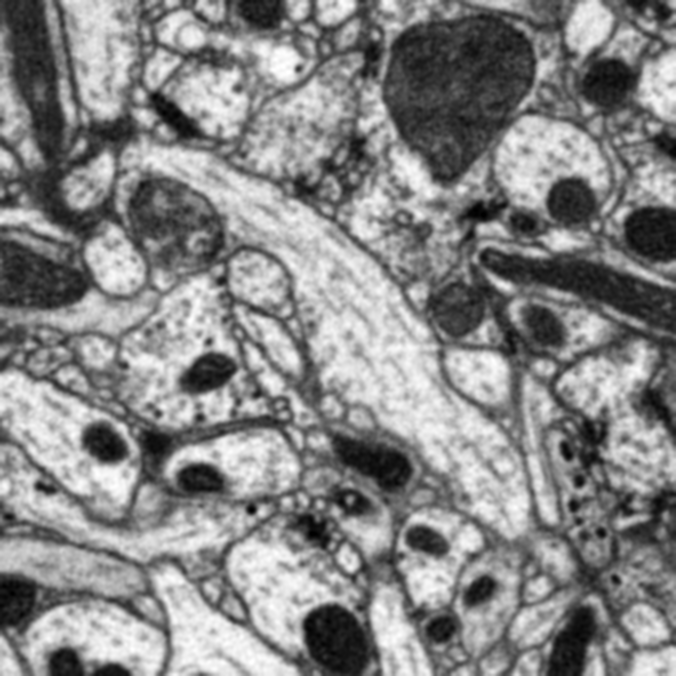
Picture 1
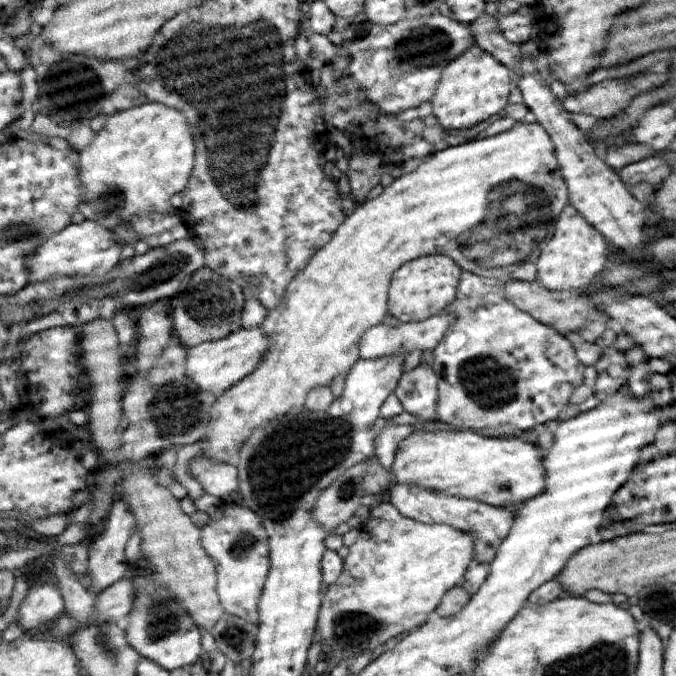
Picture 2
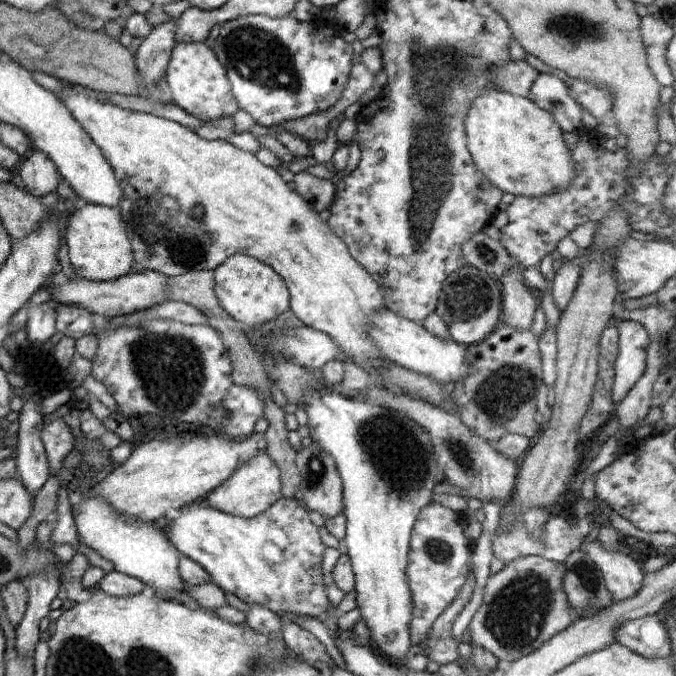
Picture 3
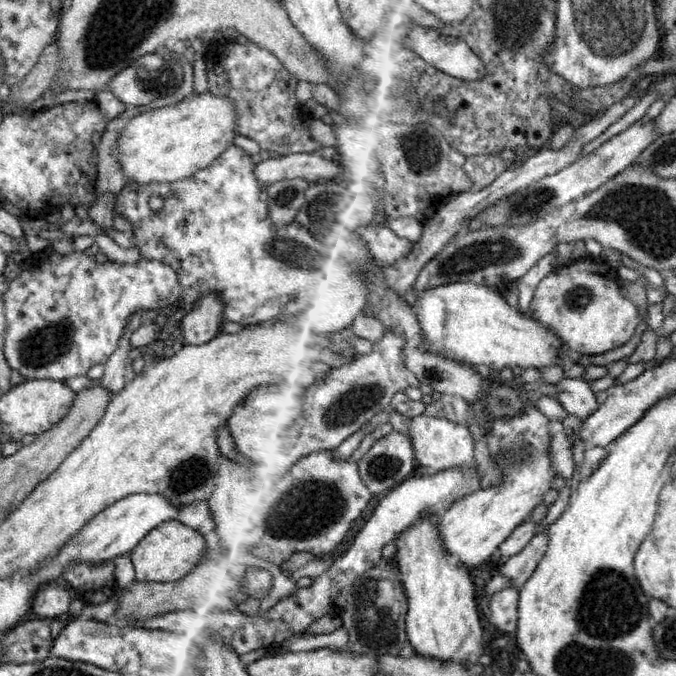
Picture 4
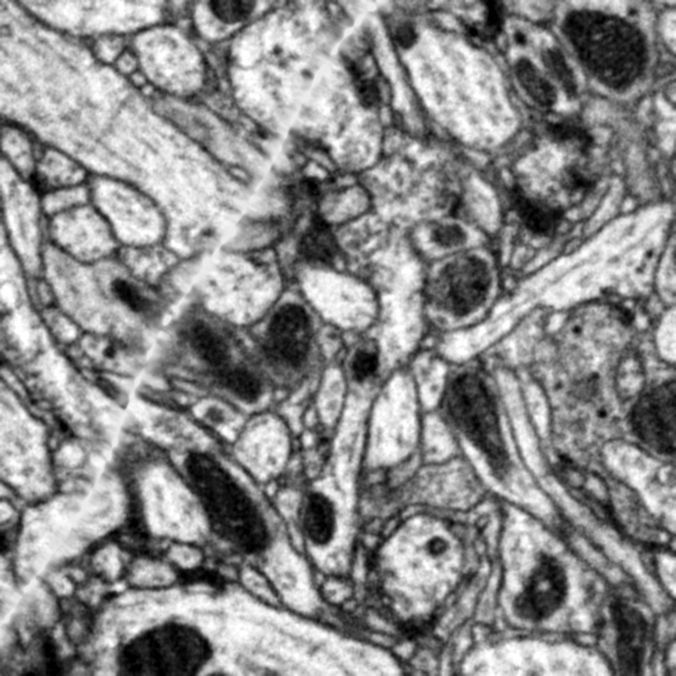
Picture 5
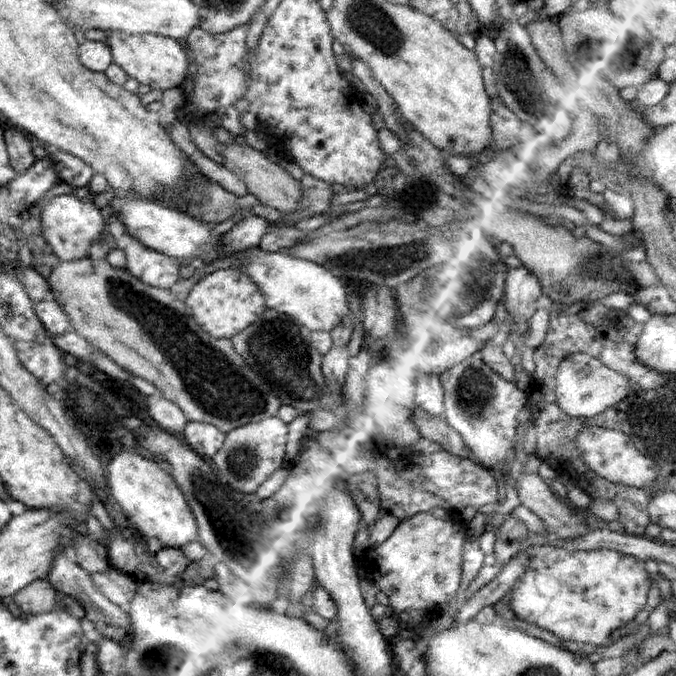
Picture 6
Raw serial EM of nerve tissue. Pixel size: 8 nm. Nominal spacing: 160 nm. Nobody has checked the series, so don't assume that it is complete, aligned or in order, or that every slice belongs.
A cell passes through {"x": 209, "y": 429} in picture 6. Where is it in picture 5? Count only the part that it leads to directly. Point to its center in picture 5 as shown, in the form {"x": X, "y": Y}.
{"x": 220, "y": 417}

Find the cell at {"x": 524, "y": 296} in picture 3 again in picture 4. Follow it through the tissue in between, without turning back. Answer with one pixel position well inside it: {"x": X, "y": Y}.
{"x": 309, "y": 166}

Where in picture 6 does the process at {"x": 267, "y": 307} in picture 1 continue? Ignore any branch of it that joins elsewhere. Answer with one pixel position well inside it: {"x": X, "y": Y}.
{"x": 225, "y": 303}

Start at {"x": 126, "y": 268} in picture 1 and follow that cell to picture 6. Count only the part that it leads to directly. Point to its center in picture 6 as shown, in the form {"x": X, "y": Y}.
{"x": 69, "y": 228}

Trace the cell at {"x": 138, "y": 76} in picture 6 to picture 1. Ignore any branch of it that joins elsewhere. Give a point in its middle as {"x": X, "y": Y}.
{"x": 209, "y": 96}

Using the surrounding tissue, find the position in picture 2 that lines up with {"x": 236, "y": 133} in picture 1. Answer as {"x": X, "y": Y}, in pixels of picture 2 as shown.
{"x": 439, "y": 133}

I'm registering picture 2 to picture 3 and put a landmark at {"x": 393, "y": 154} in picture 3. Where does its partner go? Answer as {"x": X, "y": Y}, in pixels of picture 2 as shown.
{"x": 282, "y": 154}

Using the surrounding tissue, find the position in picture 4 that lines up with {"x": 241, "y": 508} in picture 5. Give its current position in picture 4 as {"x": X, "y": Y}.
{"x": 480, "y": 476}

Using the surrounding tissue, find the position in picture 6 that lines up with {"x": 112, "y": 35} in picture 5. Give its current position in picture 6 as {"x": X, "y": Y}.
{"x": 111, "y": 36}

